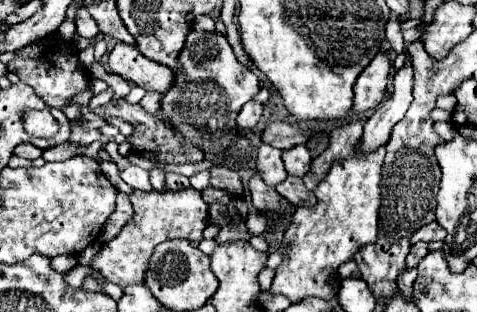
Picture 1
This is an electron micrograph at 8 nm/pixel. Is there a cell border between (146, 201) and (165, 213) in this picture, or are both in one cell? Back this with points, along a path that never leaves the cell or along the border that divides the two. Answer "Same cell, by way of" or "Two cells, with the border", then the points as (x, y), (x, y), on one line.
Same cell, by way of (156, 210)

